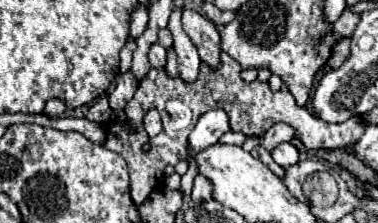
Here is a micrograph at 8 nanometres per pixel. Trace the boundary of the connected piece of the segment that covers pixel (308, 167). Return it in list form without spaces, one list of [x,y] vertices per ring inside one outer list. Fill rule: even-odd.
[[[302,160],[294,166],[290,166],[286,170],[286,176],[284,176],[284,184],[288,186],[288,190],[300,200],[300,202],[306,202],[306,196],[302,194],[302,182],[306,180],[308,174],[312,172],[318,172],[318,170],[328,170],[326,164],[318,162],[318,160]]]

